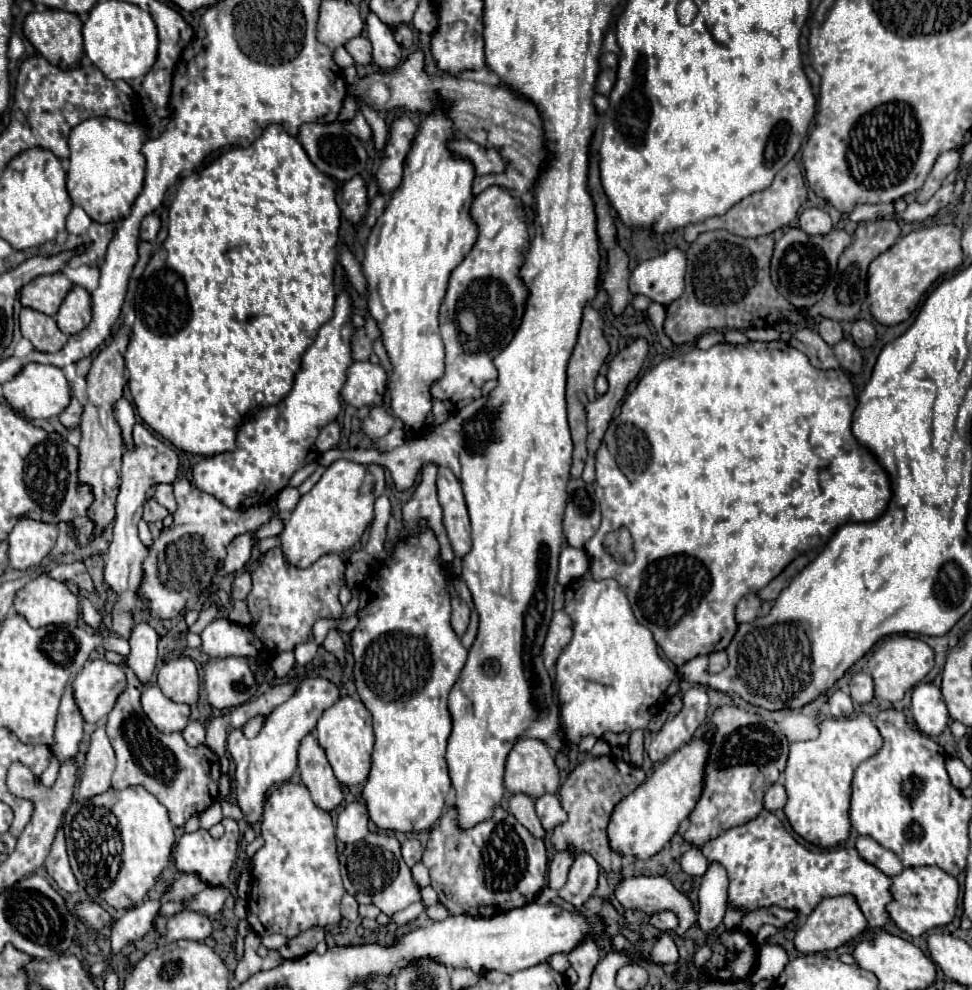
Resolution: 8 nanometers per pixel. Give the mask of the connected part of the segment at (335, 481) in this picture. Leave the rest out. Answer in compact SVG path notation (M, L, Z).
M339 459L327 467L315 487L299 499L279 535L287 561L295 567L309 567L327 553L343 553L359 543L367 525L373 521L375 487L385 487L385 469L379 465L359 465Z

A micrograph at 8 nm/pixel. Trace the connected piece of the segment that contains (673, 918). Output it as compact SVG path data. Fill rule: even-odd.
M659 911L651 917L651 923L661 931L675 931L679 925L679 919L673 911Z

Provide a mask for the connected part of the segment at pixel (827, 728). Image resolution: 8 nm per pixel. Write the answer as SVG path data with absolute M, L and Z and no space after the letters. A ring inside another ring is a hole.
M865 713L855 717L825 719L821 721L819 731L817 739L793 743L789 747L789 761L783 775L783 785L789 795L785 815L793 831L805 841L823 849L833 849L843 845L851 833L849 803L853 771L881 749L883 737Z

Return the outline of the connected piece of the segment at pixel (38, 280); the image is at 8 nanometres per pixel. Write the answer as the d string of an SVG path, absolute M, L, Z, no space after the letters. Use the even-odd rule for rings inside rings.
M63 273L35 277L21 289L21 305L53 317L59 311L59 305L63 303L71 287L73 283Z

